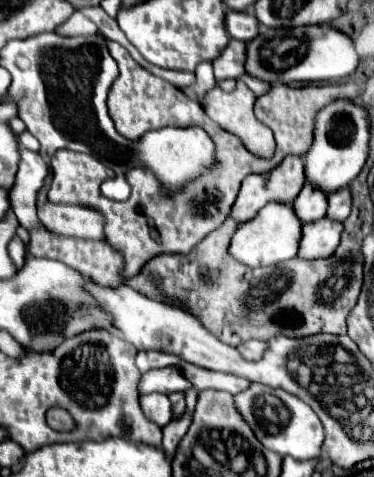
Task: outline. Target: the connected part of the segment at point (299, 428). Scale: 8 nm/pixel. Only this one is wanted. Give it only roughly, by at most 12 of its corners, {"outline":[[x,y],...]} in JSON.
{"outline":[[263,383],[235,407],[269,451],[319,457],[323,425],[295,395]]}

